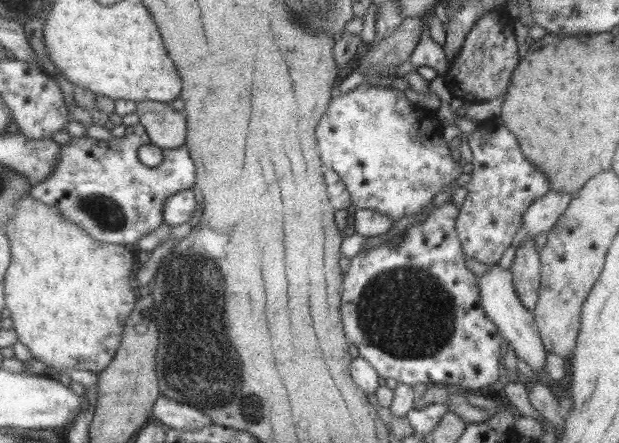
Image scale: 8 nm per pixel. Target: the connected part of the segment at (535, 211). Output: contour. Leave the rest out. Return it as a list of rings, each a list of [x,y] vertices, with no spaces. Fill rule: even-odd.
[[[548,190],[546,195],[532,201],[522,215],[522,225],[512,237],[510,246],[516,249],[524,238],[534,238],[538,233],[547,233],[564,213],[573,196],[574,194]]]

